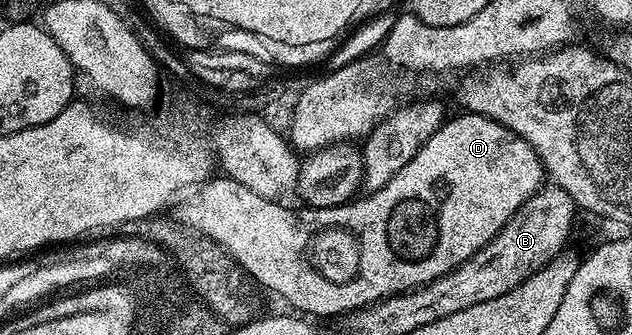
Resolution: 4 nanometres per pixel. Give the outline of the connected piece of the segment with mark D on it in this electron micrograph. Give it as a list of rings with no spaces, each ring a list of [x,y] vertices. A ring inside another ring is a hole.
[[[465,112],[460,115],[454,120],[453,117],[446,119],[441,128],[435,130],[435,134],[431,134],[431,138],[415,154],[415,158],[411,158],[411,162],[407,162],[407,166],[399,169],[389,179],[387,186],[383,186],[378,192],[368,193],[364,197],[366,200],[353,198],[348,203],[335,205],[333,208],[312,208],[308,206],[284,208],[281,202],[263,198],[259,194],[255,194],[255,190],[247,190],[247,186],[243,186],[239,182],[228,178],[220,178],[221,180],[209,178],[185,194],[190,194],[190,196],[182,195],[176,201],[175,210],[185,221],[197,224],[209,234],[217,235],[217,240],[222,240],[225,243],[225,248],[233,248],[233,253],[236,256],[241,256],[241,264],[249,267],[249,274],[255,274],[258,278],[265,280],[266,286],[277,286],[284,296],[289,296],[289,301],[292,304],[303,305],[303,313],[310,317],[335,316],[339,312],[348,314],[354,310],[363,309],[368,304],[376,304],[377,301],[385,299],[386,296],[411,292],[415,288],[430,284],[432,280],[443,274],[453,272],[460,264],[467,262],[467,258],[471,258],[480,248],[491,243],[503,230],[503,226],[507,226],[509,219],[546,183],[547,173],[545,167],[541,165],[541,159],[537,157],[530,144],[523,142],[523,138],[519,138],[519,134],[507,130],[507,126],[503,126],[491,118],[480,116],[474,112]]]

